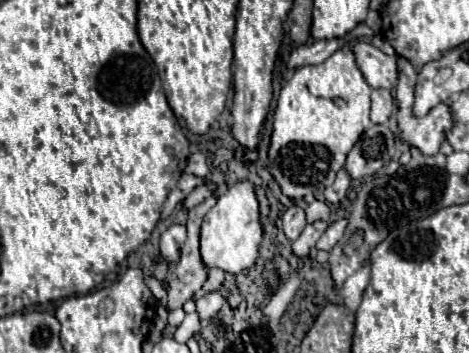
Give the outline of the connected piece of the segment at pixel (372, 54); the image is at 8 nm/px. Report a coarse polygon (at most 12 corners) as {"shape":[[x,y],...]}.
{"shape":[[356,42],[356,64],[372,88],[398,82],[396,58]]}

